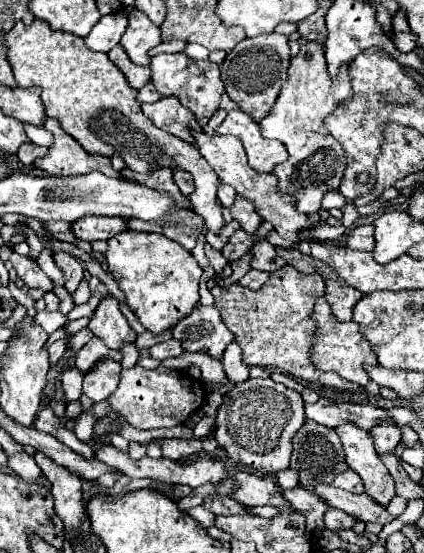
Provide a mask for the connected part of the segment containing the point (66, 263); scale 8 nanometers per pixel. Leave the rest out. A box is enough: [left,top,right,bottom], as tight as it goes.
[53,252,85,294]

